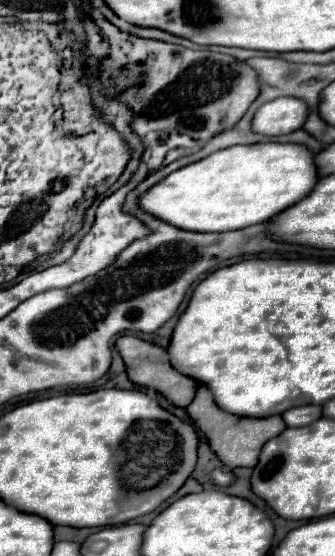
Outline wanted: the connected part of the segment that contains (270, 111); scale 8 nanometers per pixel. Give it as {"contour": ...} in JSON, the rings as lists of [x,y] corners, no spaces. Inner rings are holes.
{"contour":[[[286,96],[260,106],[252,120],[252,128],[254,132],[266,136],[282,136],[302,128],[306,118],[308,118],[306,102],[300,98]]]}

